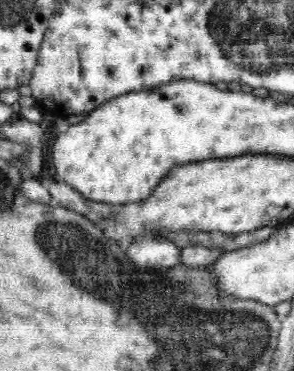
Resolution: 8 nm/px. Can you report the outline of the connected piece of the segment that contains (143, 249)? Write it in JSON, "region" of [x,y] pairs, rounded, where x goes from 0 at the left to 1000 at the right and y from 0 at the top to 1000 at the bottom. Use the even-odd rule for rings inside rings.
{"region":[[[473,639],[422,677],[466,720],[582,720],[612,709],[612,663],[541,639]]]}

